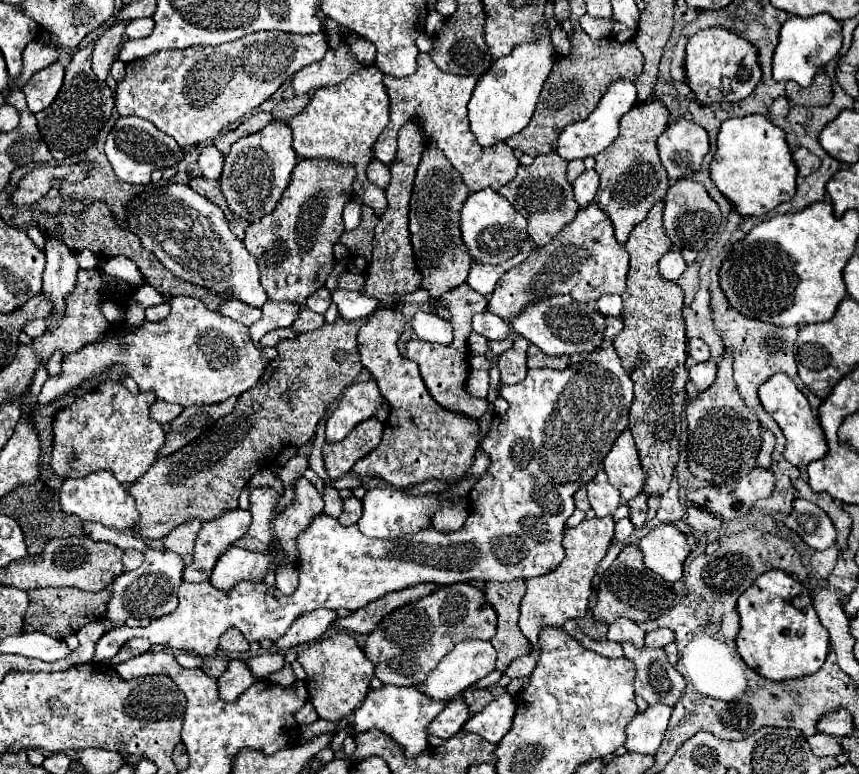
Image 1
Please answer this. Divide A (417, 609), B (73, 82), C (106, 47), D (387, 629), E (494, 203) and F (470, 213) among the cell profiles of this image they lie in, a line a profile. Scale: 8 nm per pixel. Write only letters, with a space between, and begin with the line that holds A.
A D
B
C
E F

